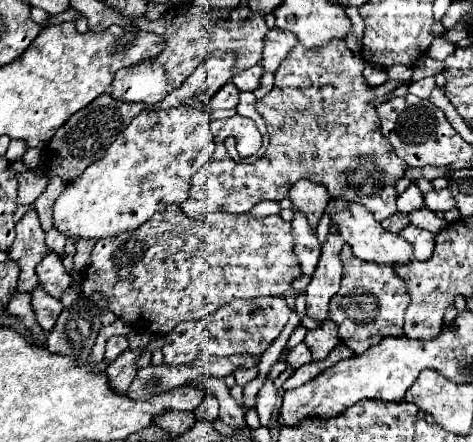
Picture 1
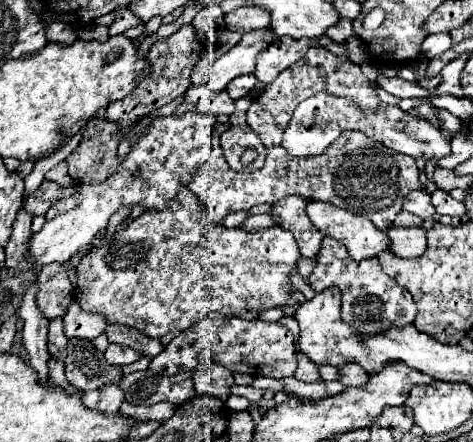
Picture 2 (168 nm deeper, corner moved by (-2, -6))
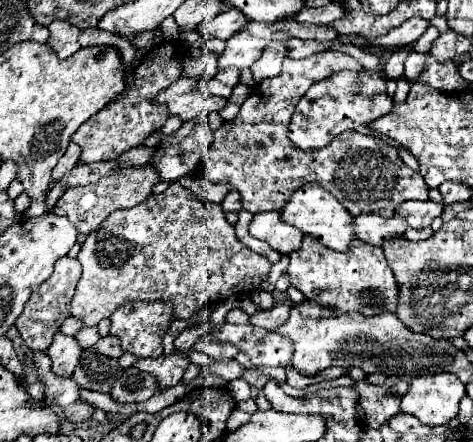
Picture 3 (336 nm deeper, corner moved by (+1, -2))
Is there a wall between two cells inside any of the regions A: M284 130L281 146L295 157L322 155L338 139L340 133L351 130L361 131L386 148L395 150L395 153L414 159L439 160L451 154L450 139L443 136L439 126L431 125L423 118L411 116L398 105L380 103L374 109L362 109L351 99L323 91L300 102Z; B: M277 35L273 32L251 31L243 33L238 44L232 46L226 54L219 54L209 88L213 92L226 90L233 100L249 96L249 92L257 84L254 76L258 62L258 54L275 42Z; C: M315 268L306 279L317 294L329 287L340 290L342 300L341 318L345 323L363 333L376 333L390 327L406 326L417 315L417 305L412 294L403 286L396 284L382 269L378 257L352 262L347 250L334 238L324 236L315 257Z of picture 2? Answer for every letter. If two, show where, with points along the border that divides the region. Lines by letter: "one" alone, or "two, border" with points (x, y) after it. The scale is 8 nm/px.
A: one
B: two, border (253, 74), (247, 73), (235, 77), (226, 86), (226, 89)
C: one

